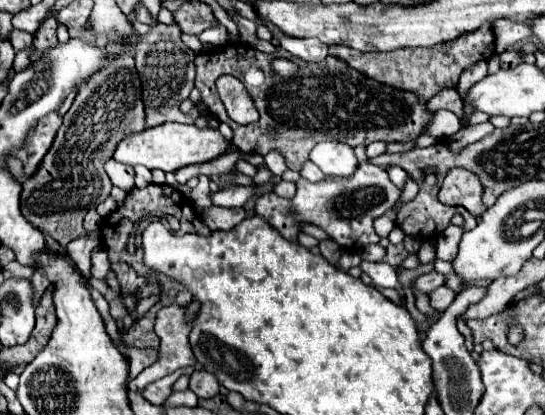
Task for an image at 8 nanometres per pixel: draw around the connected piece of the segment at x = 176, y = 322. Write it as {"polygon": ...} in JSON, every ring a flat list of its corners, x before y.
{"polygon":[[163,307,157,313,157,323,155,323,155,333,161,337,161,359,157,363,153,363,151,367,143,369,131,383,129,383,129,391,141,393,145,385,177,371,179,367,187,367,187,365,195,365,195,357,191,353,189,347,189,331,191,331,191,323,187,325,183,321,183,307]]}

